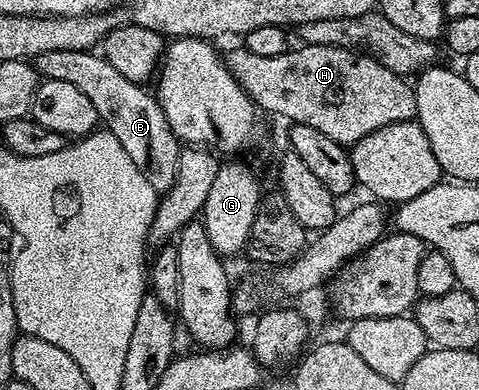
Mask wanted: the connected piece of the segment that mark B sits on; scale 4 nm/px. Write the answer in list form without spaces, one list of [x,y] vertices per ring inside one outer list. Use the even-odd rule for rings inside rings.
[[[48,50],[46,54],[33,57],[32,63],[42,80],[59,80],[68,82],[71,86],[76,86],[76,90],[84,90],[88,102],[92,102],[92,107],[96,110],[99,121],[104,125],[105,131],[116,134],[116,139],[120,141],[120,146],[128,150],[128,158],[136,162],[136,170],[148,178],[148,186],[152,186],[159,194],[169,193],[170,187],[174,184],[176,174],[176,162],[180,151],[180,141],[178,135],[168,126],[168,118],[164,110],[158,104],[153,95],[150,96],[145,91],[143,85],[132,82],[112,66],[112,62],[106,60],[105,55],[97,51],[87,50]]]

